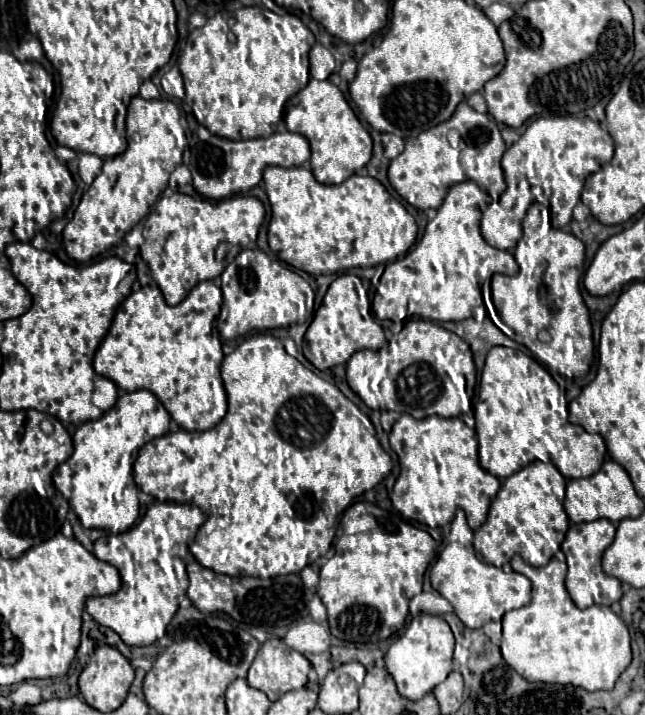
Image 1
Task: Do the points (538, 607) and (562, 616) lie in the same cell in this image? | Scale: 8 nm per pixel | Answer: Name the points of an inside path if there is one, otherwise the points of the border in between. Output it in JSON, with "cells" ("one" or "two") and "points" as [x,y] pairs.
{"cells":"one","points":[[550,611]]}

